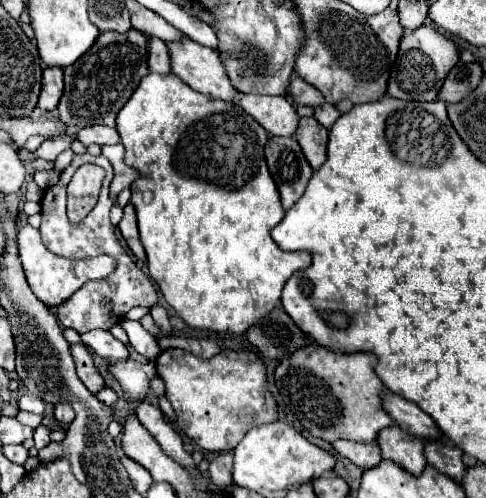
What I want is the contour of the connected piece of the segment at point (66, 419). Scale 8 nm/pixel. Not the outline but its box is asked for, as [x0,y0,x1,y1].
[55,403,75,423]

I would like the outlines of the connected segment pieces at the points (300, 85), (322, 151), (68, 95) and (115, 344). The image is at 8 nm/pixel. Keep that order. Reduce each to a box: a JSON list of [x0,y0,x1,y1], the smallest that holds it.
[[289,75,323,107],[295,117,329,171],[57,29,147,127],[81,329,129,359]]

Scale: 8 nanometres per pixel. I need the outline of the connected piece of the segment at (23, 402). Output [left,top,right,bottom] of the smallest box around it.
[19,395,45,415]

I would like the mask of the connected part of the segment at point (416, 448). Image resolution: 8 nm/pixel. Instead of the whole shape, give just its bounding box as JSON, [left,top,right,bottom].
[377,425,427,475]

